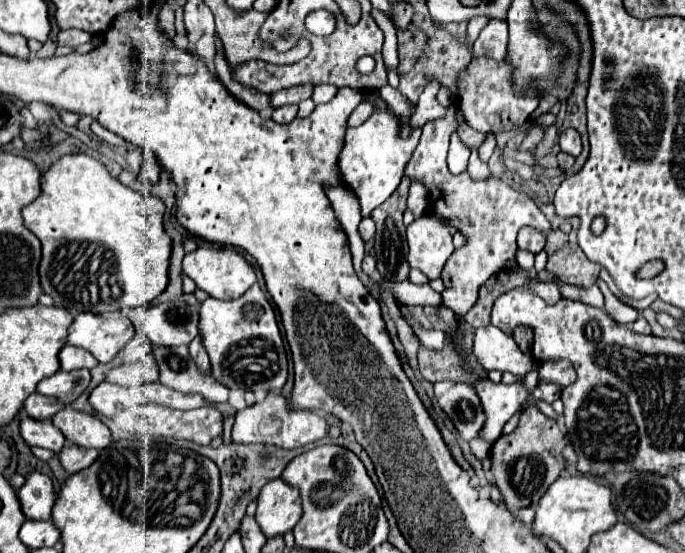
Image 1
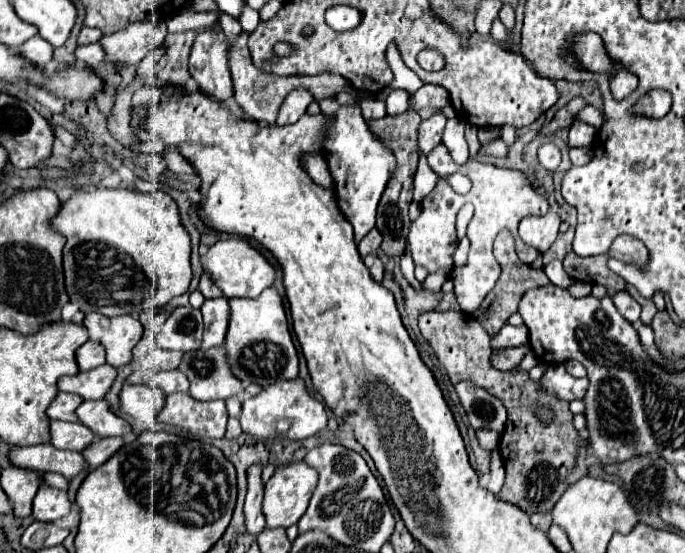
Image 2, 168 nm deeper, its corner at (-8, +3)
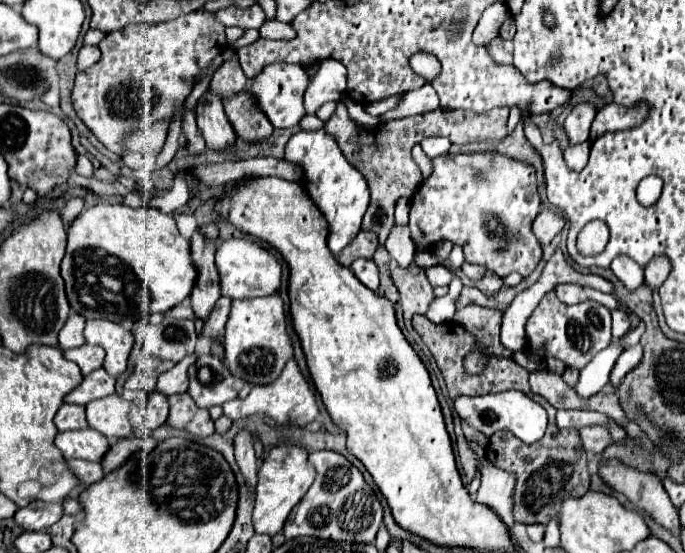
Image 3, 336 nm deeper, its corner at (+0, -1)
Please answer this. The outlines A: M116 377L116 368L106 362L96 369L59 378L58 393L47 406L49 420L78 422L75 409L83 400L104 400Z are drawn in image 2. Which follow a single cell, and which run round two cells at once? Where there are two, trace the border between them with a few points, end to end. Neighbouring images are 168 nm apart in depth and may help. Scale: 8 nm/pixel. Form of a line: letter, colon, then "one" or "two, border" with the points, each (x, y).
A: two, border (58, 392), (65, 391), (78, 394), (84, 399)

